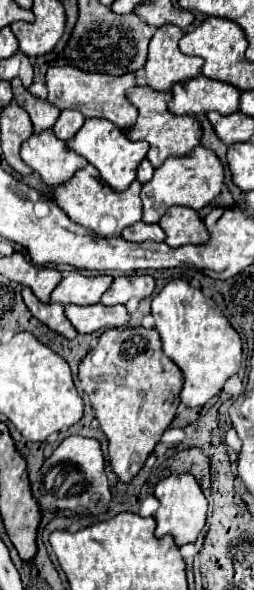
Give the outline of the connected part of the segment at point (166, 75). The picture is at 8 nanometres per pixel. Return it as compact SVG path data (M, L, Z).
M173 24L161 26L149 44L149 58L145 64L147 84L155 90L171 90L173 84L185 82L201 74L201 58L181 54L177 42L183 30Z

